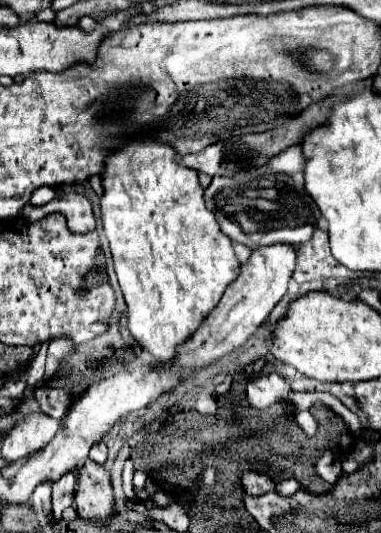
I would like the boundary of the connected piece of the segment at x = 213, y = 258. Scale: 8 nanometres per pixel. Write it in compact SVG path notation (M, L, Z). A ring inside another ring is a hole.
M139 134L139 136L133 136L129 140L129 144L125 144L123 148L115 150L113 154L109 154L109 158L105 160L105 166L103 166L103 172L101 172L101 186L103 186L103 196L99 200L99 206L101 206L101 220L103 220L103 230L105 230L105 236L109 240L109 246L111 246L111 254L113 254L113 266L115 266L115 274L119 276L119 286L123 290L123 296L125 296L125 302L127 302L127 308L129 308L129 332L131 336L143 346L147 348L157 362L167 362L175 356L175 348L181 346L185 340L189 340L193 336L193 332L197 330L199 322L217 306L221 294L225 292L227 284L235 280L237 276L237 268L239 268L239 260L235 258L235 252L233 252L233 246L231 246L231 240L227 234L223 234L223 230L219 228L217 224L217 218L211 210L207 210L205 206L205 200L203 200L203 188L199 184L199 172L193 170L193 168L187 168L181 164L179 160L179 154L177 150L159 140L159 136L155 134Z

